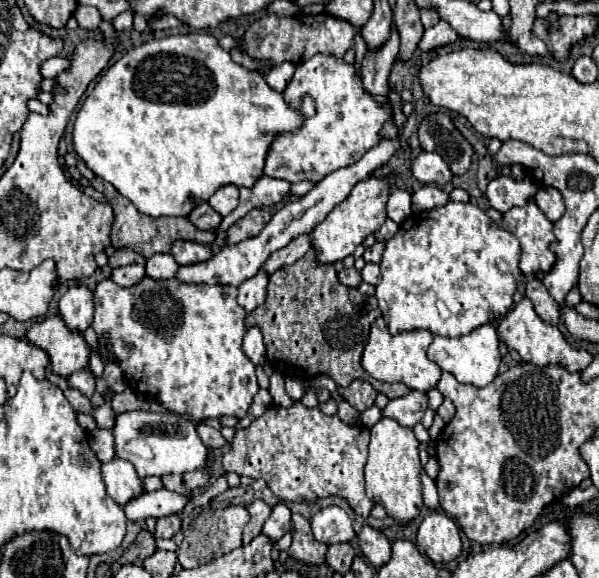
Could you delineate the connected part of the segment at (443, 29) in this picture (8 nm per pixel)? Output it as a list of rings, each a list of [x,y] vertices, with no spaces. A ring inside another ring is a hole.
[[[439,20],[439,24],[425,30],[425,34],[423,34],[421,42],[419,42],[419,48],[423,52],[431,52],[433,48],[441,48],[441,46],[453,44],[457,40],[459,40],[459,34],[445,20]]]

